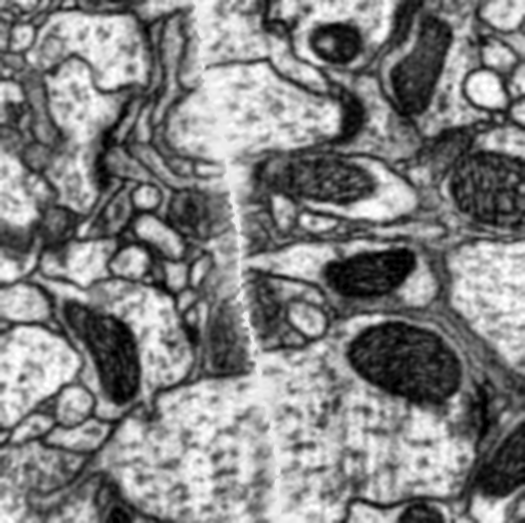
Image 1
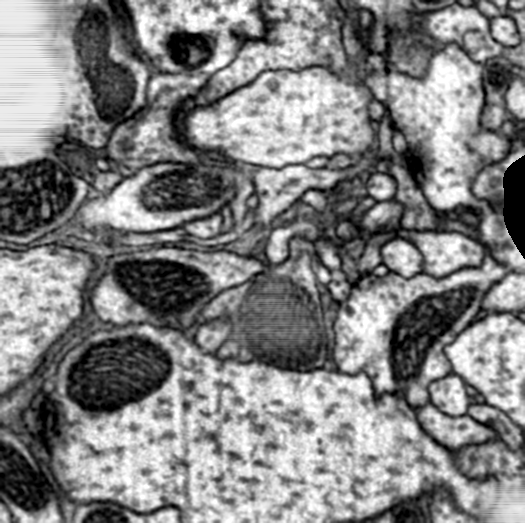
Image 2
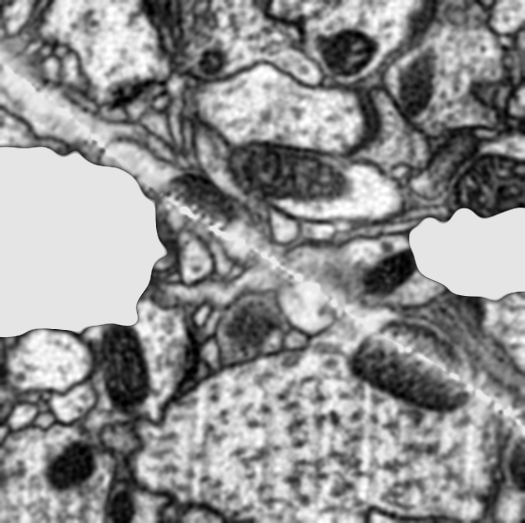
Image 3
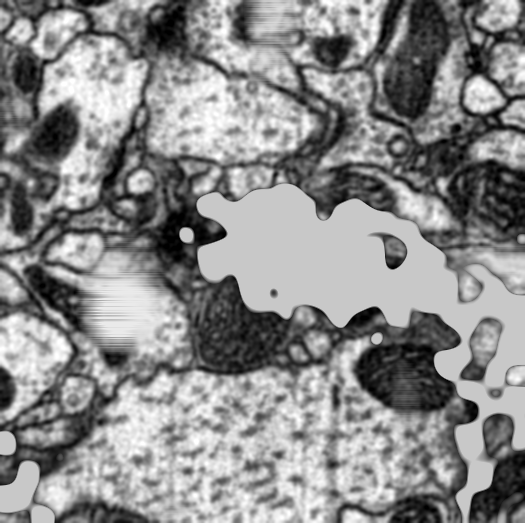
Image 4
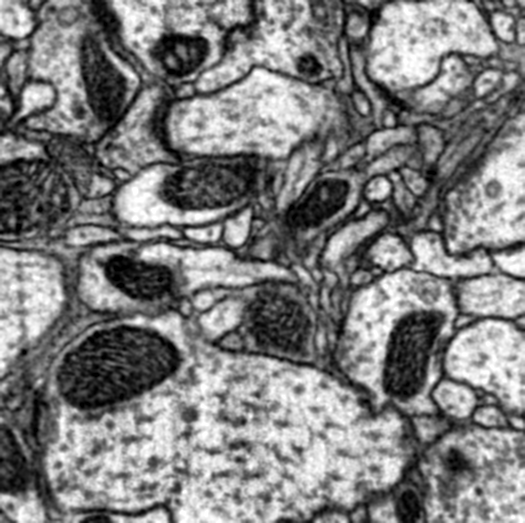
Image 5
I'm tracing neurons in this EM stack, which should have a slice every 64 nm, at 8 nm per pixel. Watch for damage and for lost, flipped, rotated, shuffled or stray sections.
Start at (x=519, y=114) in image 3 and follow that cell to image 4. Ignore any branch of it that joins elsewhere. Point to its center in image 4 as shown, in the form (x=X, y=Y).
(x=521, y=73)

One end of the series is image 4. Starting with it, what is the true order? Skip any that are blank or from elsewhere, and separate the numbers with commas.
4, 2, 1, 5, 3

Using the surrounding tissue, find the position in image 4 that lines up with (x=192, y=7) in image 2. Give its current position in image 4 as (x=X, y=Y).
(x=332, y=7)

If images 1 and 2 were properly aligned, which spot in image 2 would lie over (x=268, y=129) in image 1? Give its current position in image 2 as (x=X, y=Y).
(x=254, y=137)

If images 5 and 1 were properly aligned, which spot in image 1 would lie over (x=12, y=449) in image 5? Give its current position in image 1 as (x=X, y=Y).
(x=510, y=441)

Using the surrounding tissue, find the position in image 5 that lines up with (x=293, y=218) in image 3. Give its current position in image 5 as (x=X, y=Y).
(x=225, y=222)

